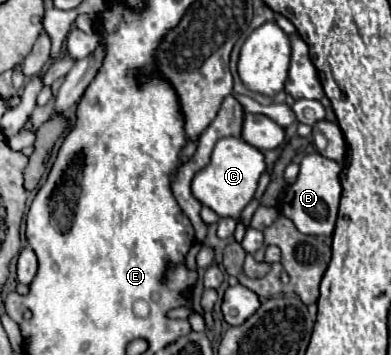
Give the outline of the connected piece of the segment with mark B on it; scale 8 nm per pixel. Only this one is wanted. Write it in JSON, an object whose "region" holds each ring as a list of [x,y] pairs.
{"region":[[[313,152],[301,160],[299,176],[293,184],[285,188],[279,210],[295,224],[299,232],[311,236],[331,236],[335,230],[339,198],[341,198],[341,166],[335,160],[329,160],[319,152]]]}

